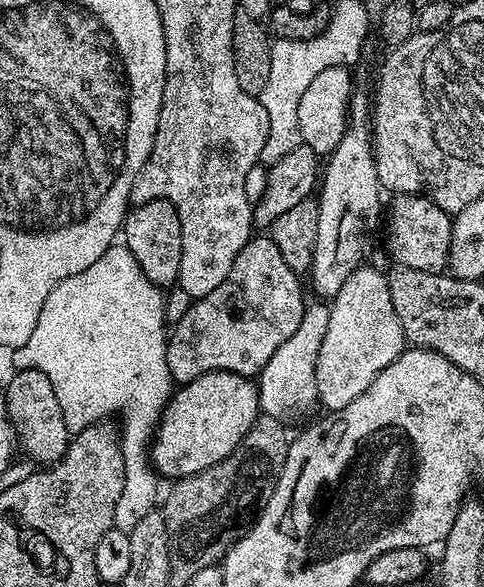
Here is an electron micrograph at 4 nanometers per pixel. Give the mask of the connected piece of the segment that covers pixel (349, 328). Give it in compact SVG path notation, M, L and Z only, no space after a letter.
M370 266L357 267L329 304L328 329L316 357L315 389L318 403L330 413L352 405L352 401L372 385L374 378L402 355L408 343L400 317L396 317L396 309L392 309L390 280Z

